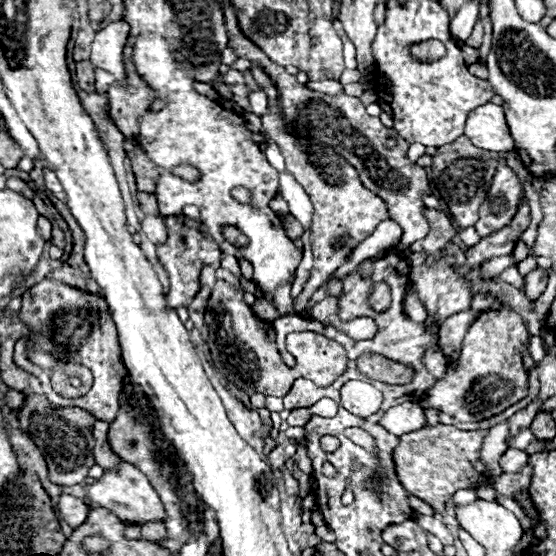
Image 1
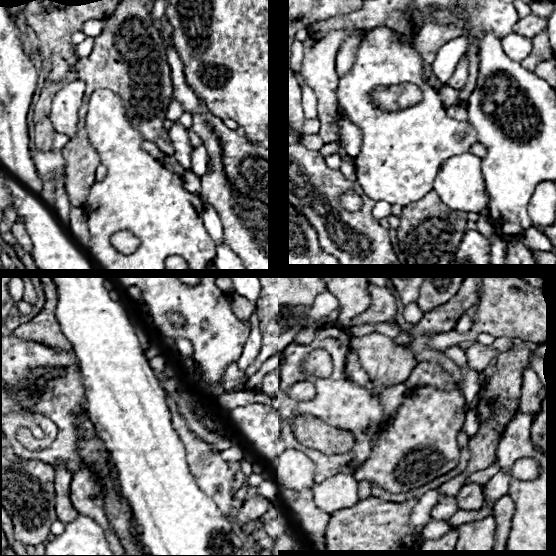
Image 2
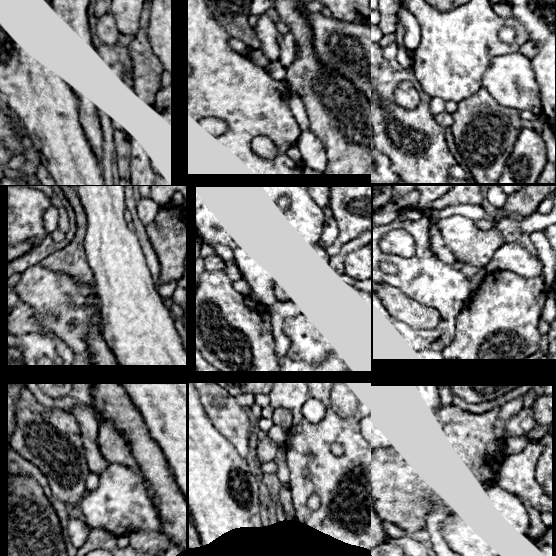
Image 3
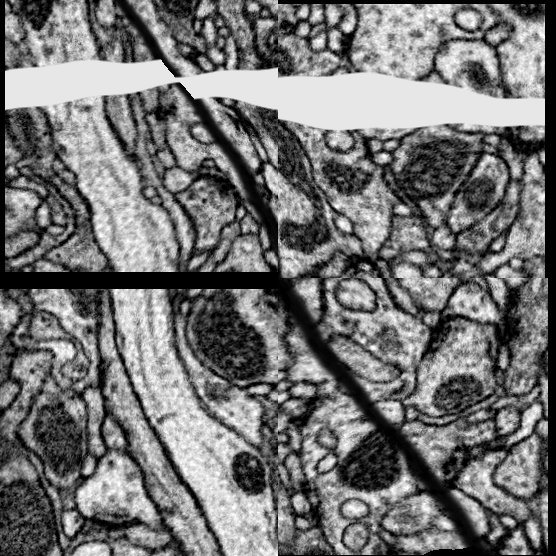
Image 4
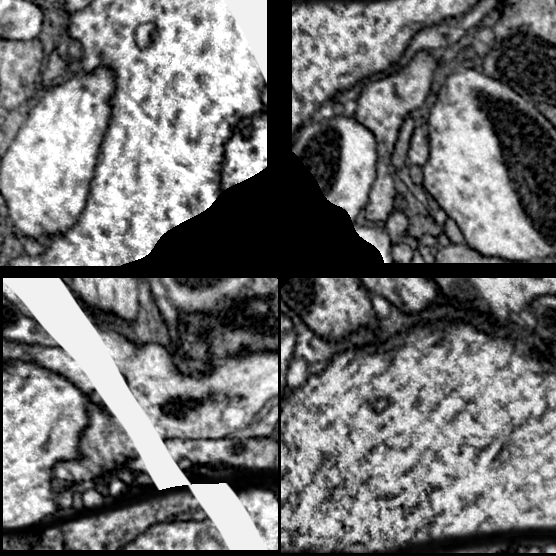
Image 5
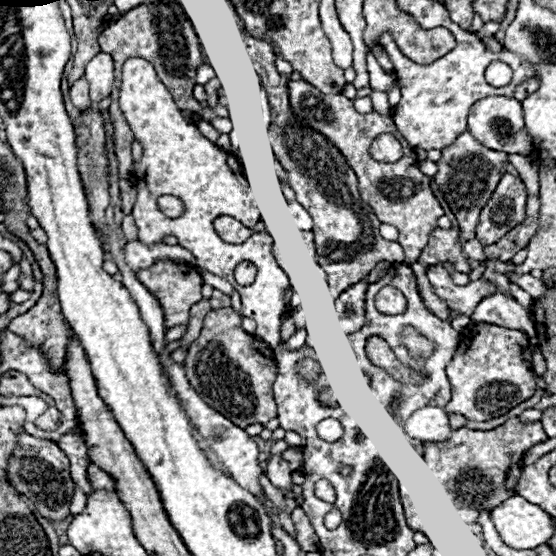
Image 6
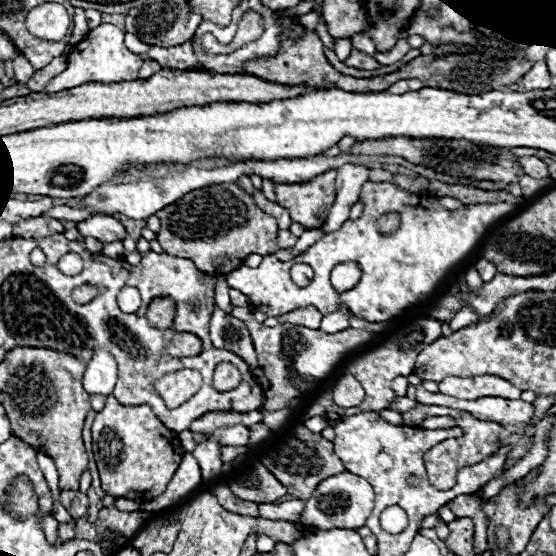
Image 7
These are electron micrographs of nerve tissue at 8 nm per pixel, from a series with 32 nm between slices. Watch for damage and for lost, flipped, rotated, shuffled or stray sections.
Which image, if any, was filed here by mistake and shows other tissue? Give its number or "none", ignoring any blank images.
5

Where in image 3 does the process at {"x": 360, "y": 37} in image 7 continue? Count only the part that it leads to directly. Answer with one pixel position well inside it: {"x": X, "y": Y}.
{"x": 52, "y": 215}

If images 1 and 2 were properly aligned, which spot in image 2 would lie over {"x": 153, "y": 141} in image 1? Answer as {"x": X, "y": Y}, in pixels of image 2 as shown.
{"x": 95, "y": 208}

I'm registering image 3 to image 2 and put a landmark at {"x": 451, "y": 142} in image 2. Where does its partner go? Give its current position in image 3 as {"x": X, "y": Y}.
{"x": 499, "y": 40}

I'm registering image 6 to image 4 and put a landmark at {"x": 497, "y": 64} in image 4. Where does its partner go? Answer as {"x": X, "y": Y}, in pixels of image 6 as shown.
{"x": 521, "y": 117}

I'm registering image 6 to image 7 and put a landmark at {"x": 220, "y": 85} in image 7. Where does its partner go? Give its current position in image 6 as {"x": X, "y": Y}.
{"x": 85, "y": 398}

